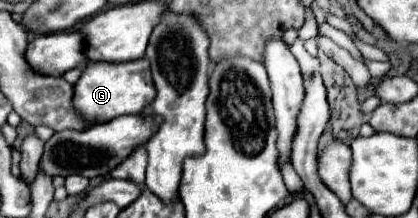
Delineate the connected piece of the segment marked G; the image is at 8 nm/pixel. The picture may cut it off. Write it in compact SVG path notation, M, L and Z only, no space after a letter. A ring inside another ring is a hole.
M137 59L131 63L89 63L73 91L73 109L91 125L107 123L121 115L137 115L155 97L147 59Z

